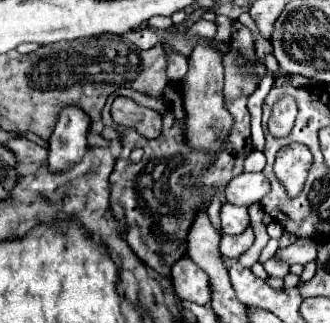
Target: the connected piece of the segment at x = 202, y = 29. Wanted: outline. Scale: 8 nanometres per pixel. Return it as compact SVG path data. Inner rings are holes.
M196 21L196 23L192 23L190 27L188 27L188 37L210 37L210 39L214 39L214 35L216 35L216 25L214 23L210 23L210 21Z

